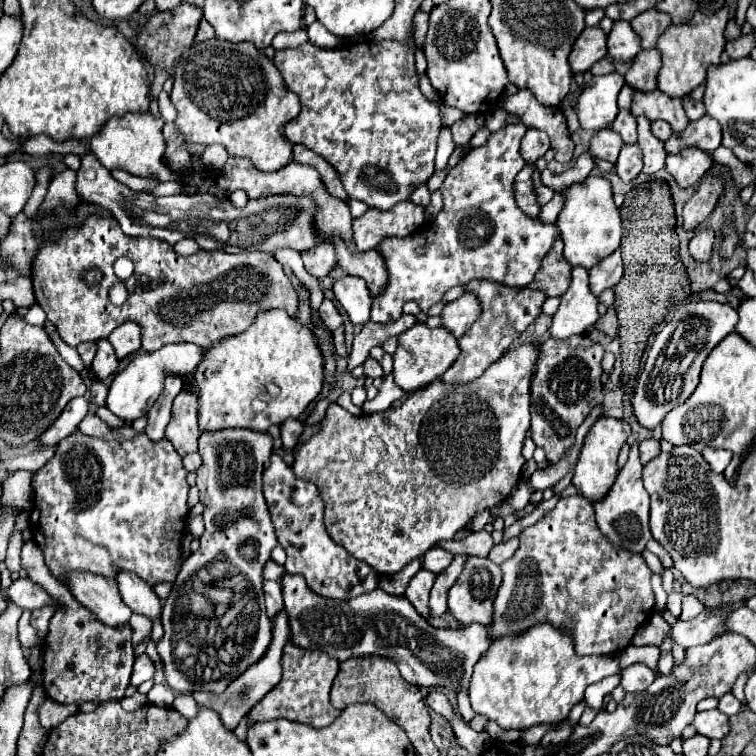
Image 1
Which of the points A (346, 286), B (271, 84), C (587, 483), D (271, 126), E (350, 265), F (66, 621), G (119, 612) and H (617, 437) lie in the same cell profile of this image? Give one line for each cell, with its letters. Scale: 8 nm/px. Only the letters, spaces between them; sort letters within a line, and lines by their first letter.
A
B D
C H
E
F
G

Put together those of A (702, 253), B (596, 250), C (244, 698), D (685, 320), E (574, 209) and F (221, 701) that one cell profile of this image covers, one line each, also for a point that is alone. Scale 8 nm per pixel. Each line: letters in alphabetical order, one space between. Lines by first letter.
A
B E
C F
D

